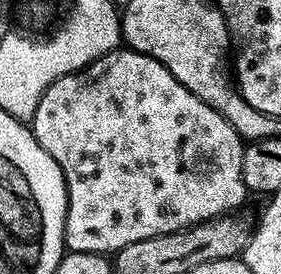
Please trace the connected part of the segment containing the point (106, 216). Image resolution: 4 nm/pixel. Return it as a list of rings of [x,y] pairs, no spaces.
[[[121,46],[115,52],[107,52],[93,64],[83,68],[81,72],[72,72],[68,76],[58,78],[42,94],[42,102],[38,102],[38,110],[34,110],[30,121],[32,135],[40,143],[40,148],[48,152],[50,158],[62,170],[64,186],[66,189],[66,211],[64,213],[64,246],[69,252],[99,252],[101,254],[114,254],[122,250],[122,246],[130,246],[130,242],[142,242],[142,238],[154,238],[158,234],[170,234],[195,224],[212,220],[216,216],[235,213],[244,204],[244,199],[250,196],[248,188],[242,178],[242,154],[246,147],[240,135],[202,98],[198,98],[162,62],[150,58],[141,52],[133,52],[127,46]]]

